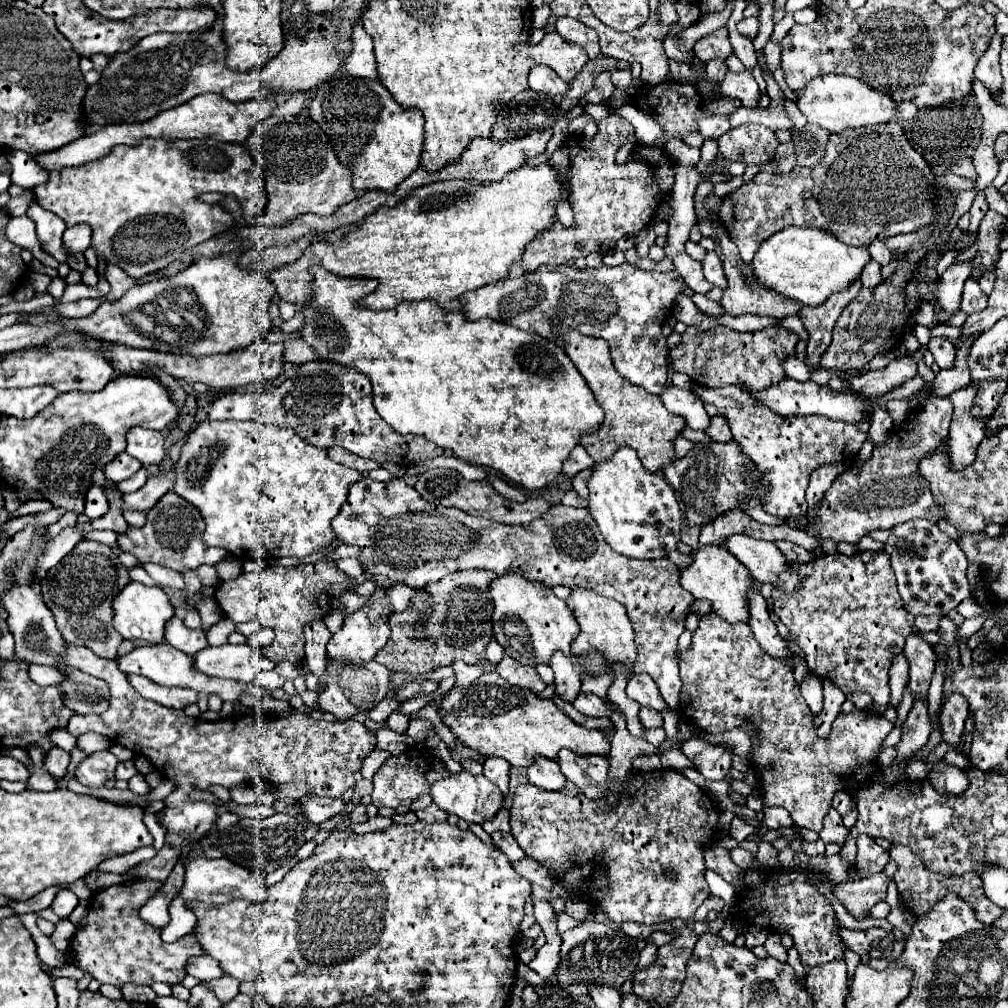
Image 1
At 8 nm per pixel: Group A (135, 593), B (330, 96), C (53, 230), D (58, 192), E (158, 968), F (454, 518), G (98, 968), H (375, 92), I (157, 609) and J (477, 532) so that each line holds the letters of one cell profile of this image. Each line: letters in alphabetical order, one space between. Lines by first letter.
A I
B H
C
D
E G
F J

